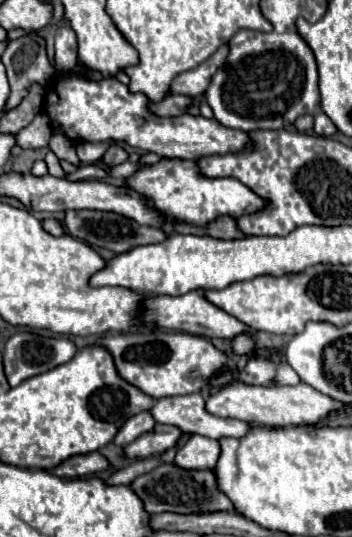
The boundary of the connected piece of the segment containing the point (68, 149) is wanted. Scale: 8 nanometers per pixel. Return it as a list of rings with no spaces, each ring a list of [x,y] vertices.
[[[60,131],[52,132],[49,148],[58,157],[58,159],[66,159],[72,165],[80,165],[80,159],[76,155],[76,143],[72,139],[68,139],[64,133]]]

